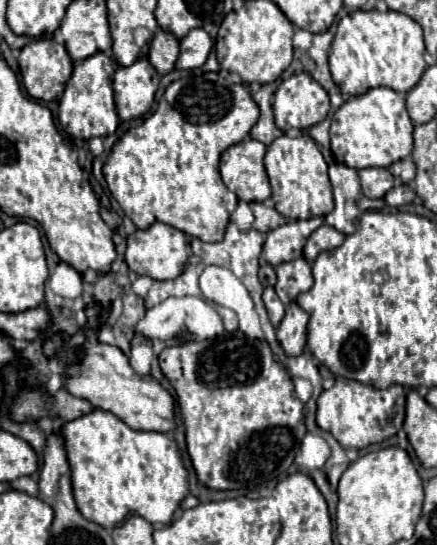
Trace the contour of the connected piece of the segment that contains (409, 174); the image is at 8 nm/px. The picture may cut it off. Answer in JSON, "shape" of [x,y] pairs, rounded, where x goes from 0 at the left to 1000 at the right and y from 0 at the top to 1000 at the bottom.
{"shape":[[[927,288],[927,292],[908,295],[908,299],[899,299],[890,306],[890,314],[899,317],[899,325],[913,325],[927,339],[936,339],[950,328],[950,299],[945,299],[941,288]]]}

